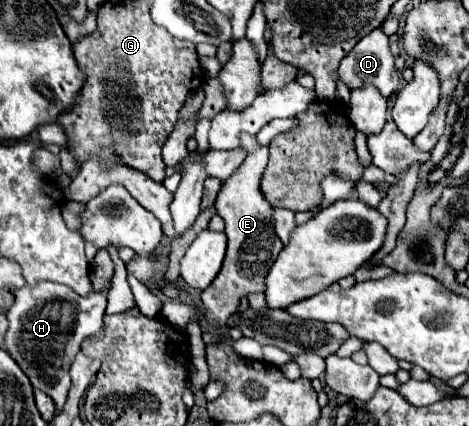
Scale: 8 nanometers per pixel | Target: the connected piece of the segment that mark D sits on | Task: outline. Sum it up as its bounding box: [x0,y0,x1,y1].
[340,29,400,97]

